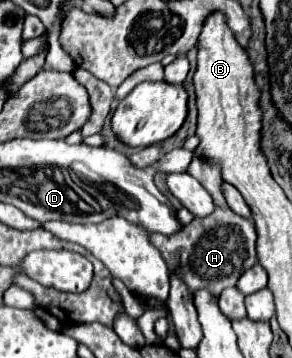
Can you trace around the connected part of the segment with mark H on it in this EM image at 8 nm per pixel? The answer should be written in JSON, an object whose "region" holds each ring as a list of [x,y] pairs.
{"region":[[[216,208],[212,216],[192,220],[188,226],[184,226],[184,232],[178,232],[176,236],[150,234],[150,240],[162,252],[170,272],[176,268],[192,292],[198,288],[208,288],[210,292],[220,294],[224,288],[234,286],[238,278],[258,262],[256,230],[252,220],[238,216],[230,208]]]}

